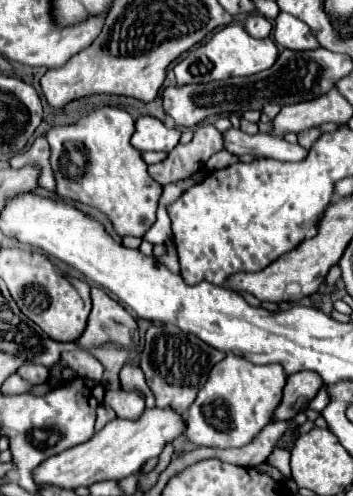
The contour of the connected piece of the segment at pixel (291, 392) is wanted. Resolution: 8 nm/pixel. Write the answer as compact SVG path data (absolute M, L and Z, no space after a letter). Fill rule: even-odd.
M296 372L294 376L288 376L288 382L284 386L284 398L282 404L276 408L274 418L276 420L294 418L314 400L322 386L324 386L322 378L316 372Z

